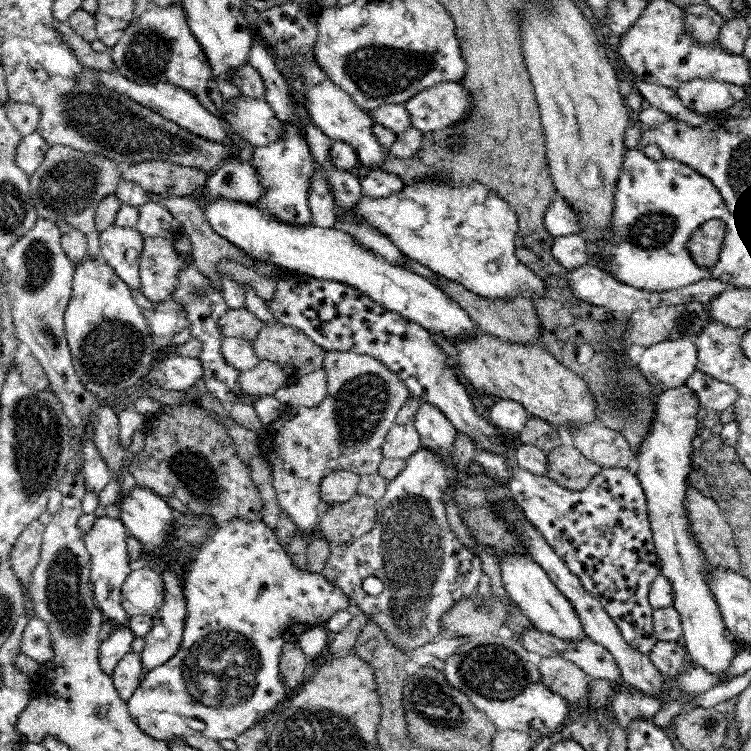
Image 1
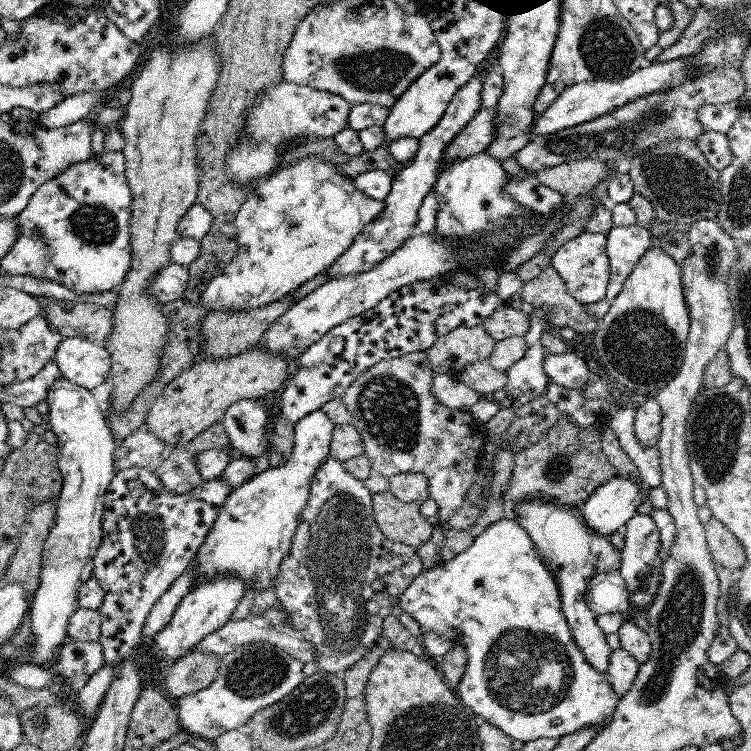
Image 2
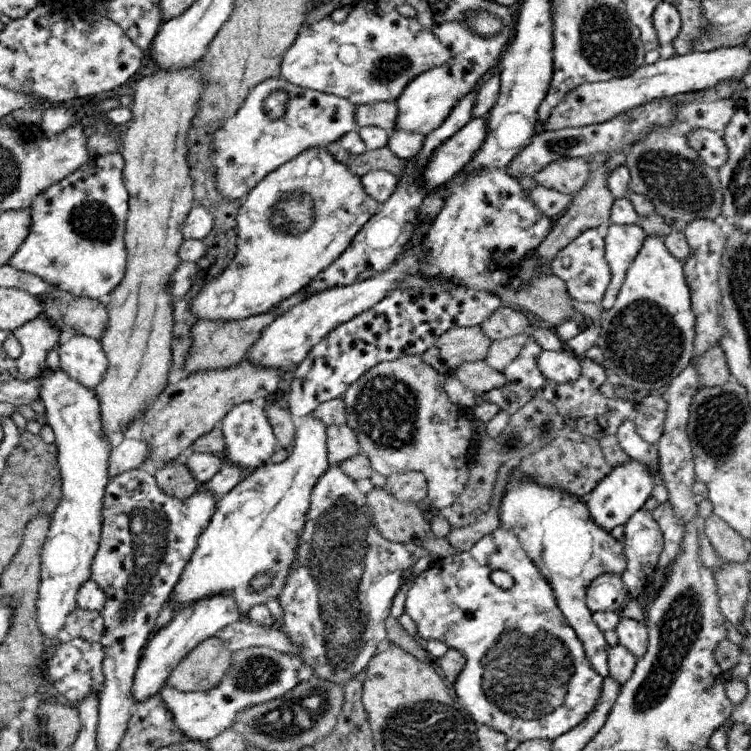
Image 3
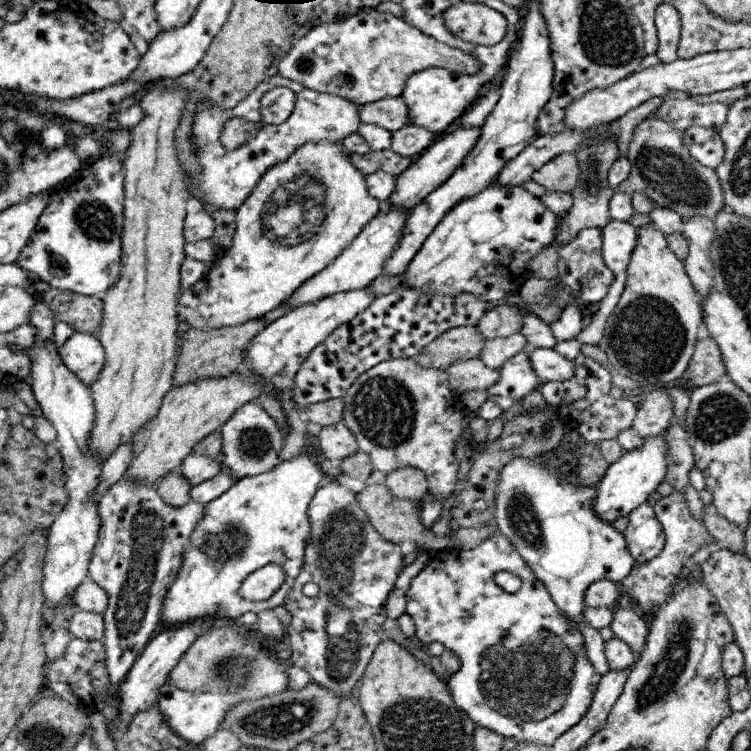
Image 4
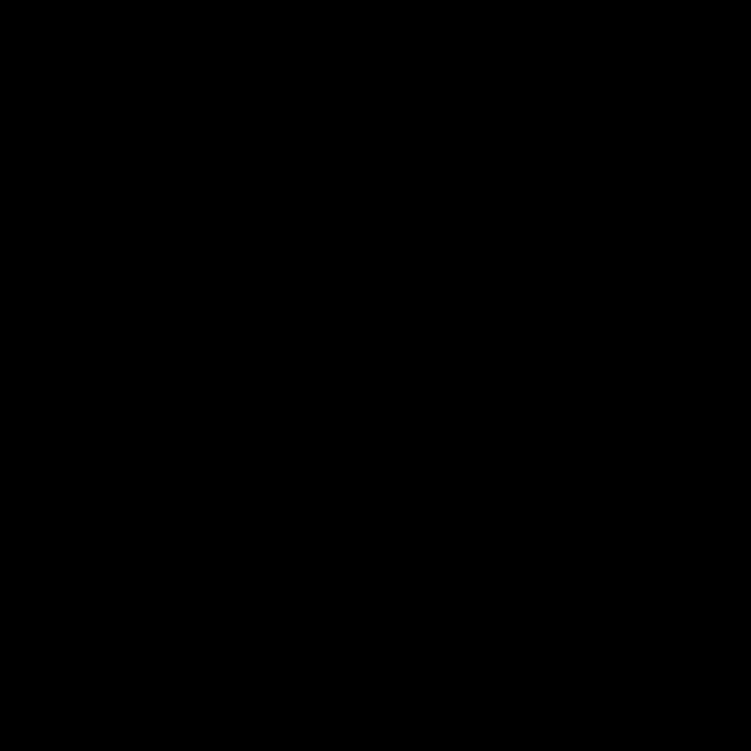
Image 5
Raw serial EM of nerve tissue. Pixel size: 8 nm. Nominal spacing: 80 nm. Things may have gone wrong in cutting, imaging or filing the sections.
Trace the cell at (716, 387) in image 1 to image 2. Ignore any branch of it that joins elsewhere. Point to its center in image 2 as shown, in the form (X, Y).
(25, 394)

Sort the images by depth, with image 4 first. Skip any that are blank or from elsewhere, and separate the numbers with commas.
4, 3, 2, 1

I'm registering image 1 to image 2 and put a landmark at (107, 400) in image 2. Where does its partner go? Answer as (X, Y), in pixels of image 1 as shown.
(643, 400)

